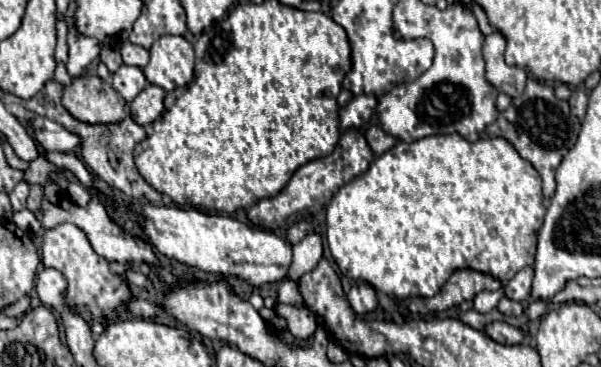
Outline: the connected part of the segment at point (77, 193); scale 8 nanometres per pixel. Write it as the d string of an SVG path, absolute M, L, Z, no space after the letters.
M75 181L67 185L67 195L71 197L73 203L77 203L77 205L81 205L81 207L85 207L85 205L89 203L89 199L91 199L87 187L83 187L81 183L75 183Z

